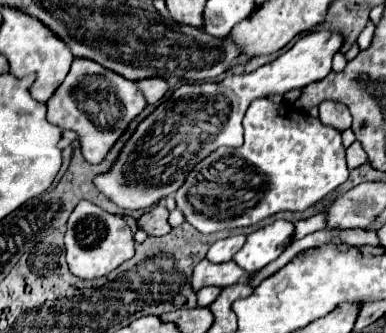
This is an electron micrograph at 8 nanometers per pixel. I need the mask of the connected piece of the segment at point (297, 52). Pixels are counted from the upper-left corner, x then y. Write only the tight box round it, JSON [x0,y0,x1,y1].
[94,31,342,211]

